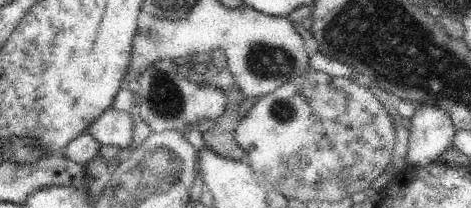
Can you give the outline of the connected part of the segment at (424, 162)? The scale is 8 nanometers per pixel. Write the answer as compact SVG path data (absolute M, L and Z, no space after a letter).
M415 103L408 129L408 165L424 167L439 162L444 152L455 147L454 122L441 107Z

